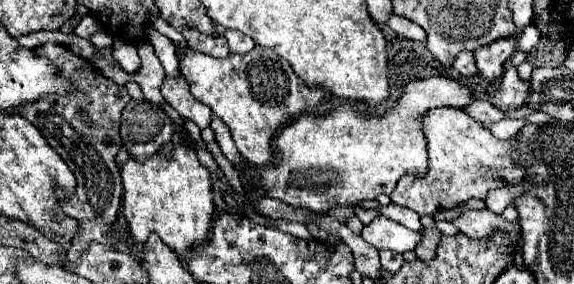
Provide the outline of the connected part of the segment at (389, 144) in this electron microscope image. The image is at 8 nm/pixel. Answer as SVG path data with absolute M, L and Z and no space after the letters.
M430 77L412 81L404 87L402 95L396 99L394 107L386 113L360 113L354 105L348 101L340 103L338 109L326 113L326 115L312 115L304 113L296 121L292 121L286 129L280 131L276 137L276 147L280 153L280 161L272 165L270 169L262 169L256 173L256 179L260 181L260 187L264 189L264 195L274 197L282 203L288 203L292 207L304 207L314 213L328 211L334 205L354 205L364 199L376 199L376 195L386 193L390 195L398 183L398 179L408 173L416 171L424 175L428 167L426 157L426 139L420 131L420 115L434 107L458 107L464 109L472 101L472 93L468 87L460 85L454 79L448 77Z

